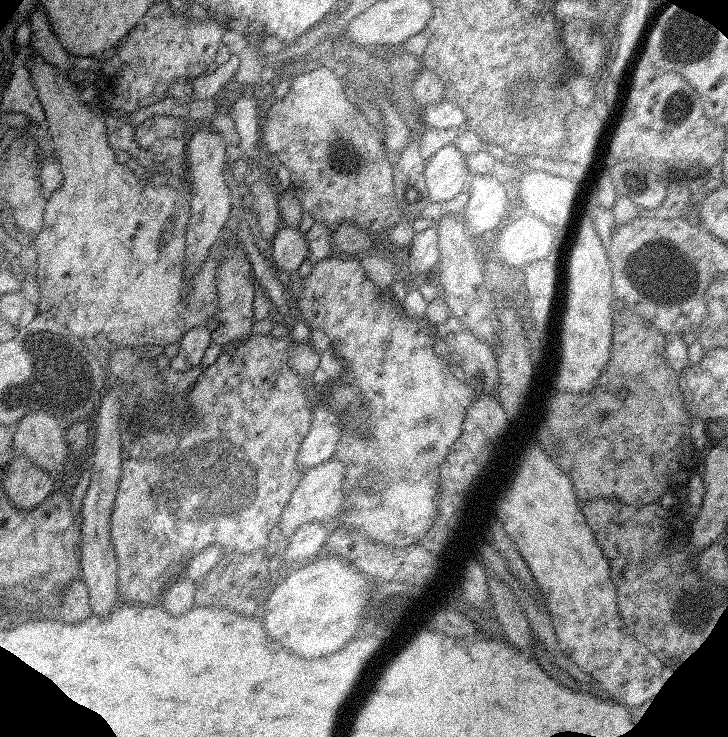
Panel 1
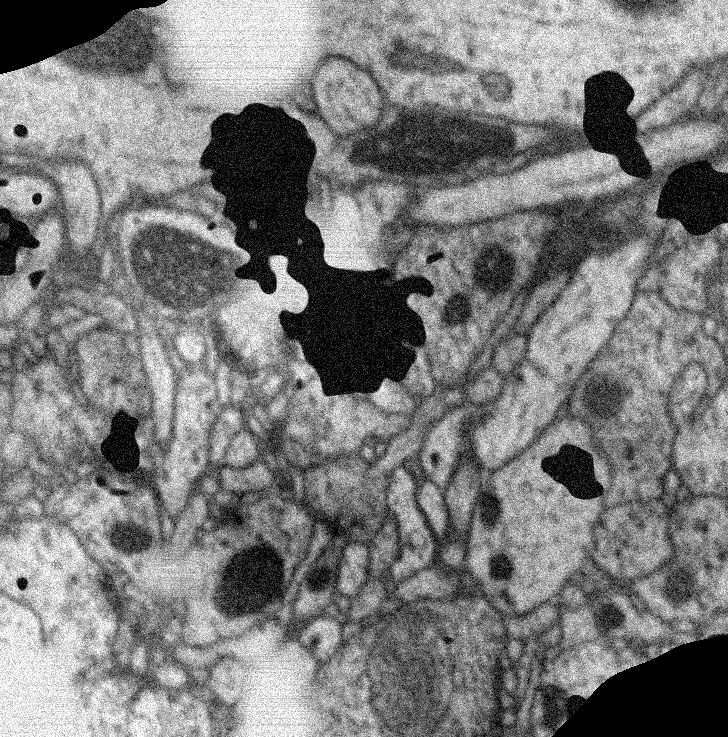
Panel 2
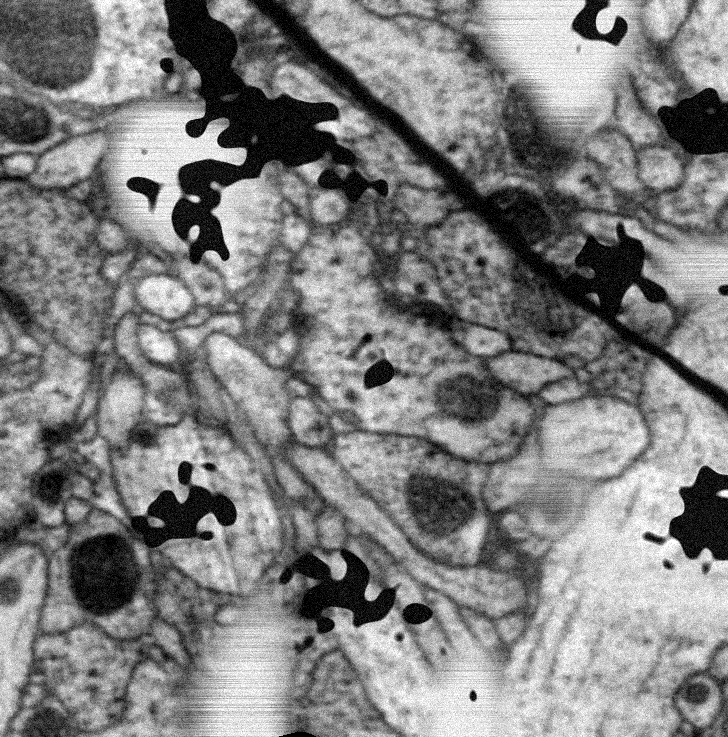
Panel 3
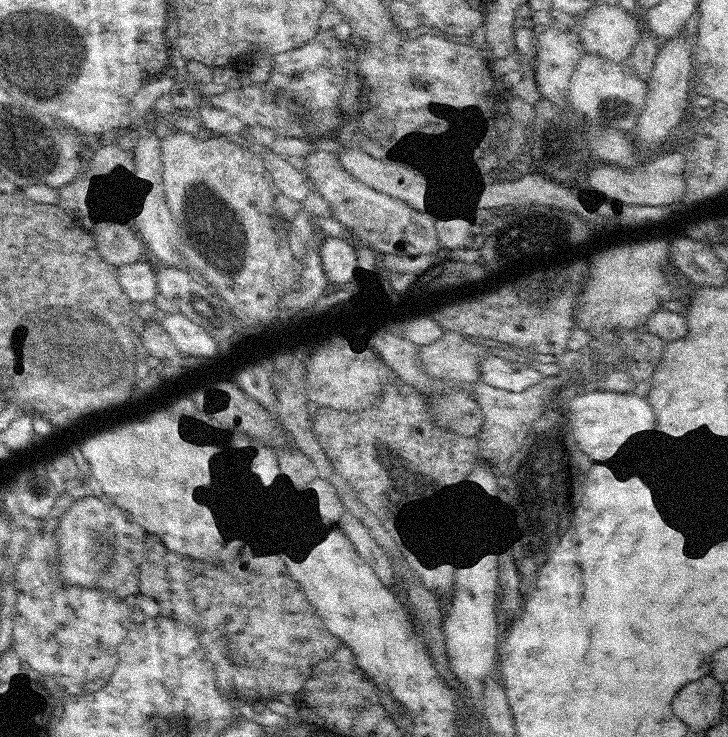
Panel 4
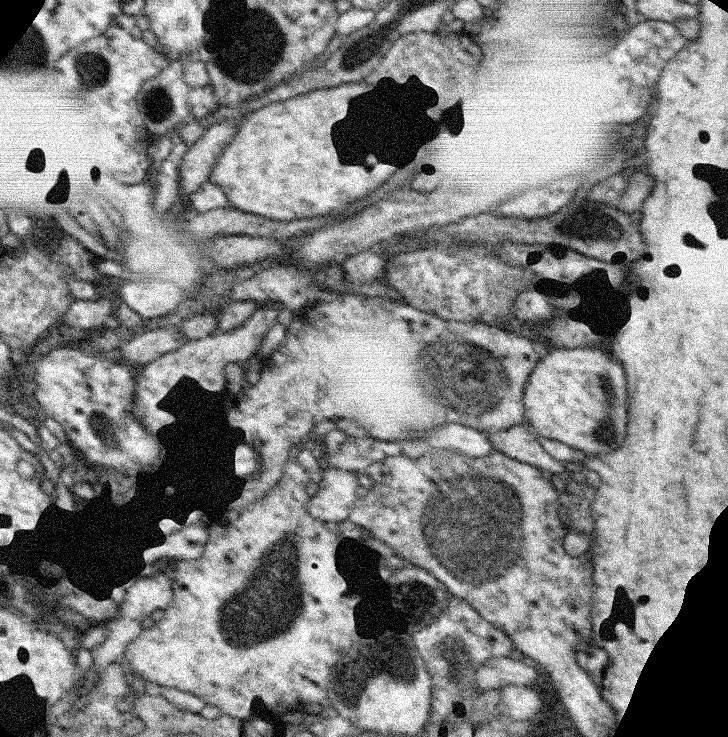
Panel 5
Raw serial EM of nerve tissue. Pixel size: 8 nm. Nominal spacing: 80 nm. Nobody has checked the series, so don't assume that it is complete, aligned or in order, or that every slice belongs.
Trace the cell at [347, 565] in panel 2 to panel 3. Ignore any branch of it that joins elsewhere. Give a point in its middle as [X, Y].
[162, 294]

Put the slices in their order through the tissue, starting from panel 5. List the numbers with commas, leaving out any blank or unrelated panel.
5, 3, 1, 4, 2

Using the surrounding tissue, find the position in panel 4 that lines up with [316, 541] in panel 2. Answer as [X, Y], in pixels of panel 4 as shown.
[235, 312]

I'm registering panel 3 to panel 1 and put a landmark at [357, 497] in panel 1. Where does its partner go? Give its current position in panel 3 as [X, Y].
[490, 398]

